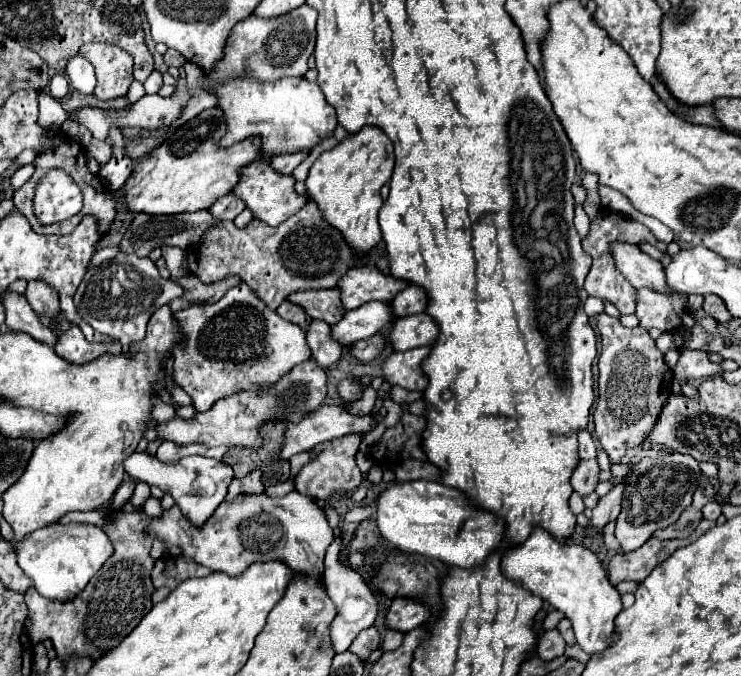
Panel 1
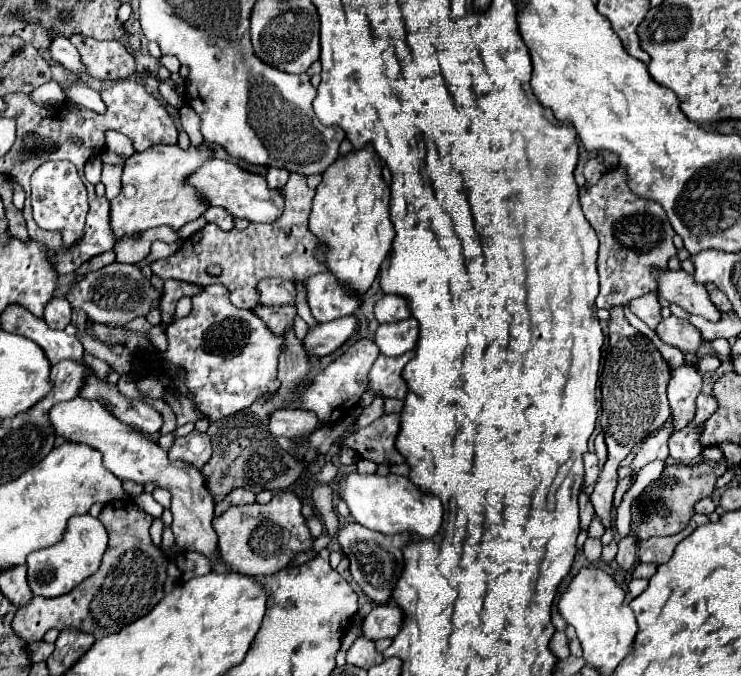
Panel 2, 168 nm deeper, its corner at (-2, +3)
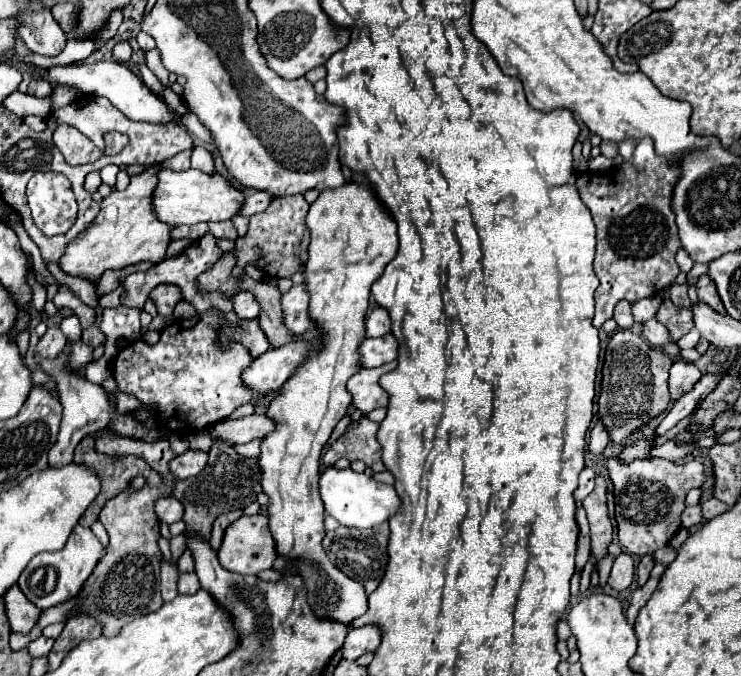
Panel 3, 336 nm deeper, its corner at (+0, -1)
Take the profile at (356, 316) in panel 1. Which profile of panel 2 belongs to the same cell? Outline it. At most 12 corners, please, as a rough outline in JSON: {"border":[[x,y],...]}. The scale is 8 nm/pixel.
{"border":[[344,316],[316,324],[304,338],[306,356],[332,354],[356,332]]}

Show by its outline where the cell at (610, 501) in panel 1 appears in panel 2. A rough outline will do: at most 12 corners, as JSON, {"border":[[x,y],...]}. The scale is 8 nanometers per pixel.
{"border":[[672,422],[650,434],[640,446],[632,468],[636,472],[652,460],[668,458]]}

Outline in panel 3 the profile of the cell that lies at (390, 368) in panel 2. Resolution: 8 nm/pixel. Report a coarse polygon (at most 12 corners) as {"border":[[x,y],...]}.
{"border":[[396,360],[364,368],[348,382],[352,404],[370,414],[386,408],[378,378],[394,370]]}

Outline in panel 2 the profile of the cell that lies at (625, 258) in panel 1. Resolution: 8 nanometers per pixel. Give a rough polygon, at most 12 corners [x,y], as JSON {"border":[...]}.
{"border":[[684,270],[658,276],[658,294],[690,314],[720,322],[704,284]]}

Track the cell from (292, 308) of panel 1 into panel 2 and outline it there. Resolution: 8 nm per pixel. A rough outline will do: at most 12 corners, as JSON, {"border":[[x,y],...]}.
{"border":[[294,306],[252,310],[272,334],[282,334],[296,316]]}

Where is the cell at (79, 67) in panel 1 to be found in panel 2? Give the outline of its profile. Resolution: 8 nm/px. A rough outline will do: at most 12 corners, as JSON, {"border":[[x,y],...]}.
{"border":[[60,34],[50,40],[50,56],[72,72],[86,72],[78,50]]}

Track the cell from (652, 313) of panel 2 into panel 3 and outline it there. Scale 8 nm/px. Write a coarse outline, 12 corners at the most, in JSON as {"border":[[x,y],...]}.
{"border":[[626,300],[614,308],[614,320],[620,328],[636,324],[632,304]]}

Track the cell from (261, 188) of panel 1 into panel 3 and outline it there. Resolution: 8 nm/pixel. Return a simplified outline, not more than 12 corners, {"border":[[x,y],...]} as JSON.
{"border":[[160,170],[166,224],[232,220],[246,192],[222,174]]}

